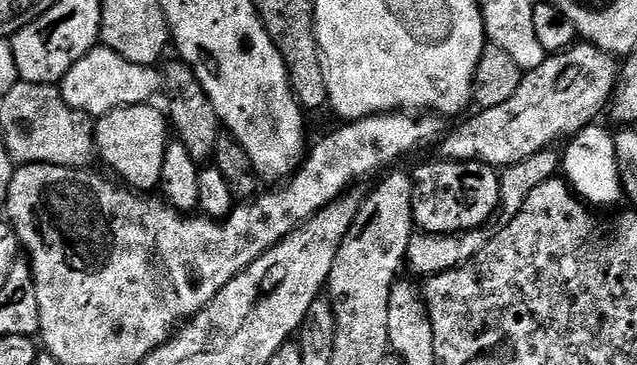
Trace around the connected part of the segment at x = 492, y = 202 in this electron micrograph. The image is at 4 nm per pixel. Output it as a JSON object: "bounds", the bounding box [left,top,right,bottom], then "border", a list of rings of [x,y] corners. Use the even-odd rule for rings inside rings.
{"bounds":[413,159,502,233],"border":[[[433,159],[418,170],[413,170],[414,224],[423,233],[466,233],[469,229],[481,229],[487,224],[493,213],[499,212],[502,203],[502,183],[500,173],[493,165],[485,165],[483,161],[444,161]]]}

